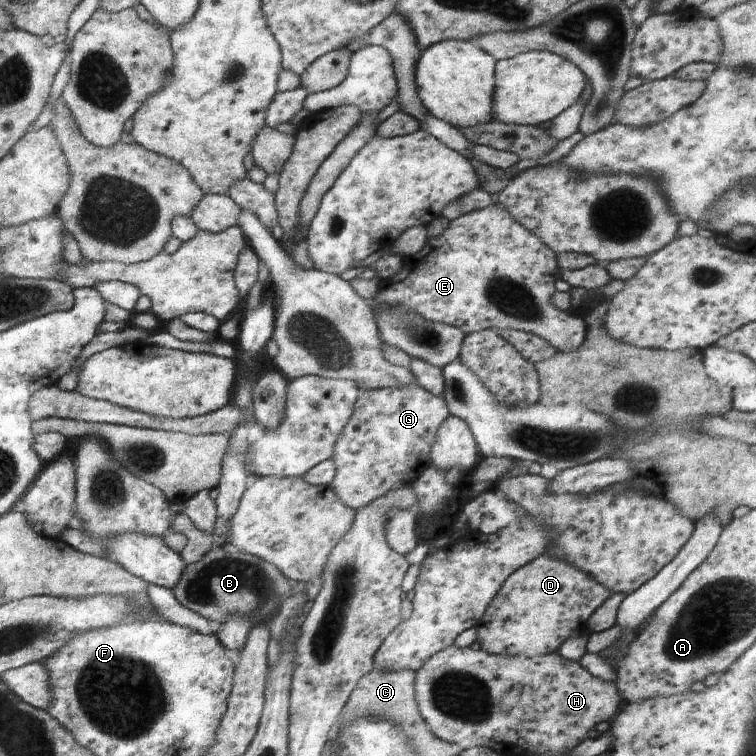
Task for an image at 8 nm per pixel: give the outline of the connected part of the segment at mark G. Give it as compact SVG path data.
M418 383L398 388L360 390L352 416L335 440L334 448L329 456L336 467L334 478L330 484L335 496L356 511L386 493L410 486L420 471L431 465L432 443L435 441L438 427L445 418L448 418L448 415L450 415L450 411L443 397L430 394Z

